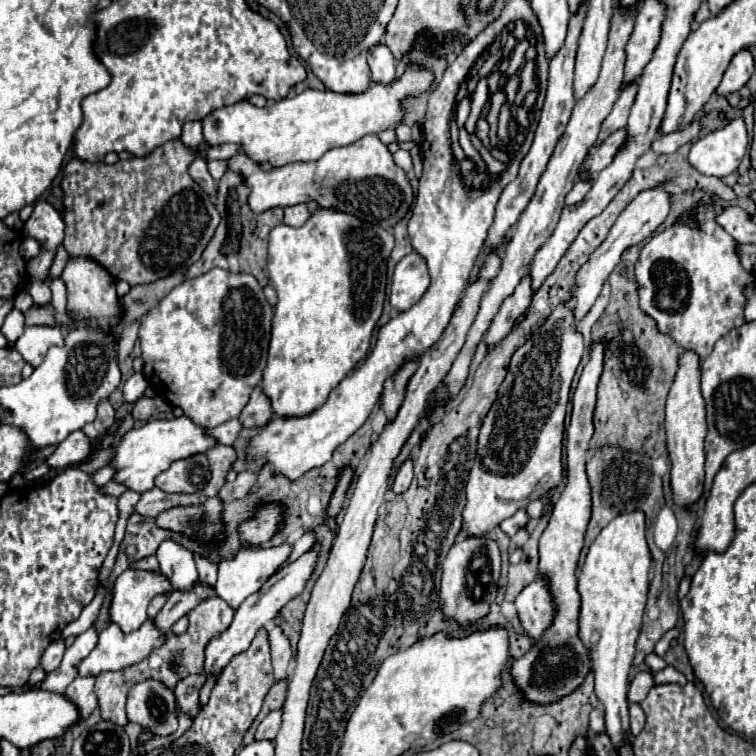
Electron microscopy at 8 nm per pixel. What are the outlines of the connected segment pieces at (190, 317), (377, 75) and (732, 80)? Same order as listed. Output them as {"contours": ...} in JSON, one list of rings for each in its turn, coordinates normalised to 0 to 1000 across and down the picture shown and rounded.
{"contours":[[[[279,356],[276,361],[271,364],[263,364],[258,369],[247,369],[242,372],[239,377],[234,377],[231,382],[226,382],[224,390],[218,390],[194,417],[189,417],[187,422],[187,433],[184,433],[184,448],[187,448],[187,464],[189,464],[189,478],[192,478],[192,485],[189,485],[189,496],[197,501],[197,507],[205,512],[205,517],[221,528],[226,536],[231,538],[239,538],[245,544],[247,552],[253,552],[261,562],[269,562],[269,565],[287,565],[303,554],[313,554],[321,544],[321,538],[327,536],[329,525],[332,525],[332,517],[345,507],[345,496],[348,496],[348,488],[353,483],[353,464],[356,464],[356,448],[358,448],[358,422],[361,422],[361,406],[353,401],[351,390],[348,390],[348,382],[345,377],[340,374],[340,369],[329,361],[306,361],[306,358],[298,358],[298,356]]],[[[501,57],[491,70],[488,70],[488,89],[491,89],[491,107],[515,112],[522,104],[522,78],[512,60]]],[[[991,65],[978,67],[967,78],[967,83],[964,83],[959,99],[956,99],[956,107],[948,115],[948,123],[951,126],[964,126],[970,120],[978,120],[991,107],[991,102],[996,99],[996,94],[999,94],[999,78],[996,78],[993,67]]]]}

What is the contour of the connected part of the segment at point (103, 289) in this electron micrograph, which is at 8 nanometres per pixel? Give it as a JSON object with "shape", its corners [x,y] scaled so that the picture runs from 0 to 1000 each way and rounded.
{"shape":[[[91,340],[81,369],[89,377],[89,411],[99,422],[128,422],[131,433],[147,433],[157,419],[157,393],[152,388],[149,364],[120,340]]]}

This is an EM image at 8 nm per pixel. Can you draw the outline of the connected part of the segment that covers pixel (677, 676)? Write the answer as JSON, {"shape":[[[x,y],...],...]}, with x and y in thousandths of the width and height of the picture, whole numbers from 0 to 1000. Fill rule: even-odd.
{"shape":[[[880,882],[877,888],[866,890],[866,903],[869,903],[869,906],[872,906],[872,903],[901,903],[901,906],[906,906],[909,898],[906,898],[906,893],[898,890],[896,885]]]}

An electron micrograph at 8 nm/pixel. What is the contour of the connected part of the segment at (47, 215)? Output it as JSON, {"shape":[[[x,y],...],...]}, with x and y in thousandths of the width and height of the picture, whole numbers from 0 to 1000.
{"shape":[[[49,266],[41,287],[33,292],[33,311],[57,321],[57,329],[70,335],[86,313],[86,295],[81,282],[62,266]]]}

